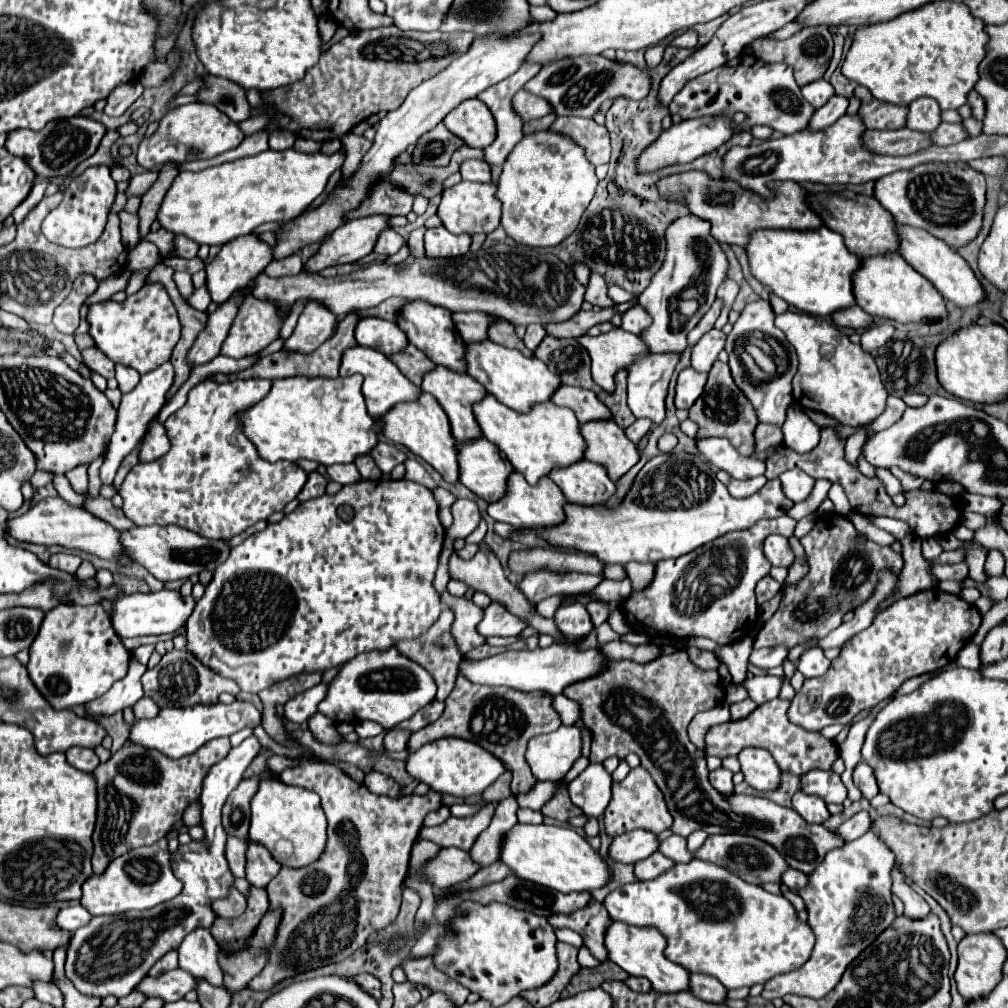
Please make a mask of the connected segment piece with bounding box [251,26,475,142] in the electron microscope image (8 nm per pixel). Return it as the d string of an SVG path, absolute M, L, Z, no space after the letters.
M397 26L351 32L323 52L303 80L261 92L263 106L251 108L251 118L267 116L269 134L287 130L317 142L341 138L369 116L395 110L417 84L463 56L473 38L473 32L401 32Z

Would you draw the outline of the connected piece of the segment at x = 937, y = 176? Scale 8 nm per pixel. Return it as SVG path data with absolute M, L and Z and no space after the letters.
M927 162L917 168L893 172L893 176L883 176L877 180L875 198L895 216L897 224L921 228L957 250L975 240L981 230L985 176L971 170L965 162Z

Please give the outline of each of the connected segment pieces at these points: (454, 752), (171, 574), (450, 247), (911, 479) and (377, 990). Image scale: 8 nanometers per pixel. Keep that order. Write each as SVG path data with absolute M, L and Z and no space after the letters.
M441 738L435 742L429 742L421 746L417 752L407 756L407 772L429 784L431 790L441 792L441 794L451 794L451 796L481 796L487 786L491 786L503 772L505 764L497 760L491 752L485 752L485 748L463 740L463 738Z
M143 526L133 528L121 534L121 542L125 550L133 556L133 560L145 566L157 580L185 580L203 570L215 570L229 558L231 544L229 540L209 540L205 536L197 536L197 532L187 532L181 526Z
M445 226L429 228L425 232L425 252L427 258L453 258L465 256L471 246L471 236L451 234Z
M891 468L891 472L899 478L899 482L901 482L903 490L913 490L913 488L919 488L919 486L925 482L925 480L923 480L923 478L919 478L919 476L913 476L913 474L903 472L901 468Z
M357 974L357 976L353 976L353 980L357 984L361 984L369 994L373 994L377 1000L381 998L381 982L373 974Z

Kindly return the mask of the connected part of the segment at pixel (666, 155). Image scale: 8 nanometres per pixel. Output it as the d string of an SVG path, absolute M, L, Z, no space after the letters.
M703 116L703 118L683 120L679 124L673 124L669 130L665 130L649 148L645 148L637 156L637 170L643 172L643 174L649 174L649 172L657 172L657 170L661 170L665 166L693 162L695 158L699 158L699 156L715 150L723 142L727 142L733 132L735 132L735 126L729 124L729 120L725 120L725 118Z

